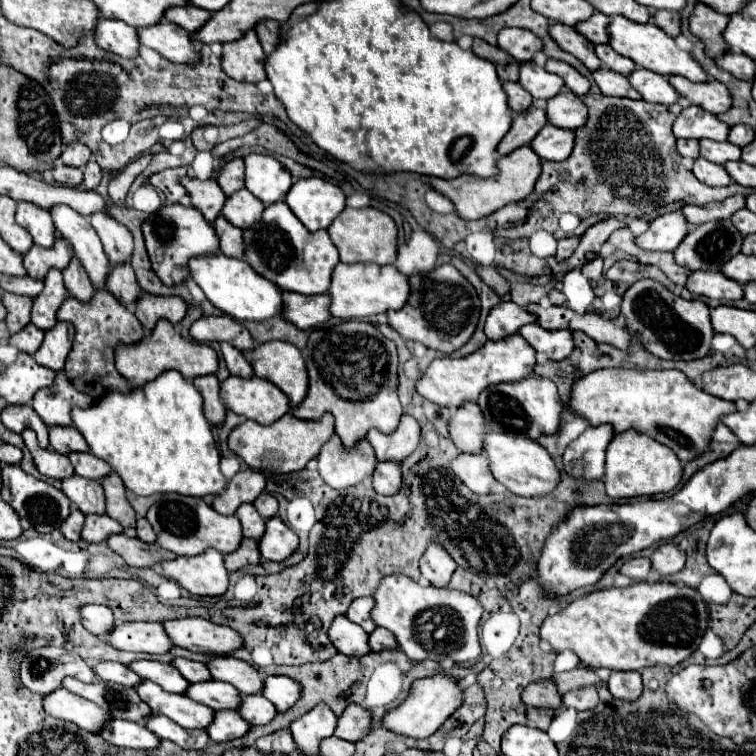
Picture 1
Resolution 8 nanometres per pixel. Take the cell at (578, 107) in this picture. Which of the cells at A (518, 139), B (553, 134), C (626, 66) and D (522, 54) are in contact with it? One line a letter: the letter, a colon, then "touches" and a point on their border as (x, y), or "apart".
A: touches (545, 115)
B: touches (559, 126)
C: apart
D: apart

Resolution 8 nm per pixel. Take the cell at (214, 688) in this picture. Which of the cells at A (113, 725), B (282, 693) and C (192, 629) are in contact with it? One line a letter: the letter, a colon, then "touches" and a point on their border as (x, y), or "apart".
A: apart
B: apart
C: apart

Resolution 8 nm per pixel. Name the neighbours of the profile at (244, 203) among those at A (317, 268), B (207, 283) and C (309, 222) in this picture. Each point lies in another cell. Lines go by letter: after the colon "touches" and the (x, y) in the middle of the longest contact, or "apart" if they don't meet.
A: touches (257, 221)
B: apart
C: apart

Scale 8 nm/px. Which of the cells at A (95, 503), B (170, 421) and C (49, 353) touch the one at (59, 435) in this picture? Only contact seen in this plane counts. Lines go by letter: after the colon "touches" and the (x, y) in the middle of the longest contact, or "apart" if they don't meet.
A: apart
B: touches (81, 434)
C: apart

